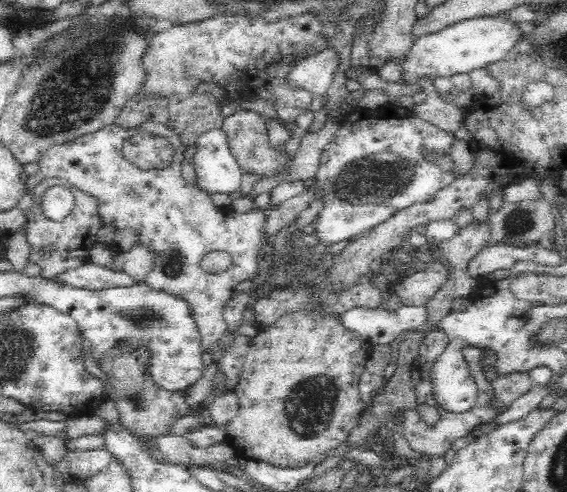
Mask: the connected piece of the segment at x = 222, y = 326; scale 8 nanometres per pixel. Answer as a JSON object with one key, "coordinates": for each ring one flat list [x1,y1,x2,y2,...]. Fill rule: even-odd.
{"coordinates":[[145,122,145,124,140,124,139,127,132,129,123,128,116,123,108,124,97,132,87,133,71,142,48,148,38,161,40,169,35,175,30,176,27,188,31,190,38,184,44,183,45,180,65,178,71,185,99,199,98,213,103,224,115,220,117,229,128,227,135,229,137,235,141,236,140,242,158,252,156,261,151,272,147,275,145,283,154,288,155,291,163,291,178,300,183,300,189,306,193,323,199,331,201,352,211,356,212,362,215,362,215,366,219,370,219,374,223,376,225,388,231,391,239,382,246,353,249,350,249,343,245,336,236,336,232,340,232,344,224,346,224,336,228,330,228,322,225,320,222,311,232,296,232,288,235,288,243,280,252,279,257,273,258,257,266,241,266,237,262,233,266,216,263,210,236,213,229,207,218,209,212,204,209,193,190,188,181,175,181,170,183,170,181,164,184,160,185,151,185,147,181,145,177,134,165,127,165,124],[143,131,164,137,169,142,174,150,169,166,149,171,139,170,139,167,125,158,125,155,123,155,125,141],[216,252,227,253,232,260,231,264,218,275,203,269,200,264,204,256,208,257]]}

